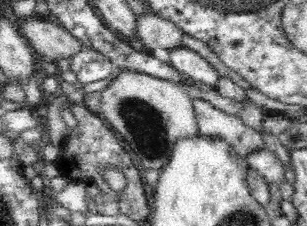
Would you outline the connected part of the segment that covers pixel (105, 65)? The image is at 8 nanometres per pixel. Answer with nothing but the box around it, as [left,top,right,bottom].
[70,46,117,84]

